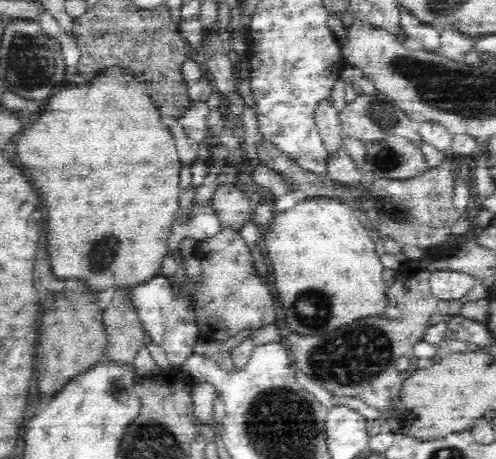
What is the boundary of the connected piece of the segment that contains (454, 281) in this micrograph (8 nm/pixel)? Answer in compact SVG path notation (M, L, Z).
M436 271L430 277L429 286L438 300L459 300L475 286L475 278L456 271Z

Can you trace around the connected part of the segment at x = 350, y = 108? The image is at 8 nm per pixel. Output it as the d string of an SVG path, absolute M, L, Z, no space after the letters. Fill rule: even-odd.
M380 91L374 94L361 93L354 100L347 102L347 106L338 112L338 120L342 127L342 139L357 138L368 145L381 138L399 136L408 139L416 147L421 146L422 138L418 133L417 123L413 122L404 114L403 110L392 105L392 101Z

